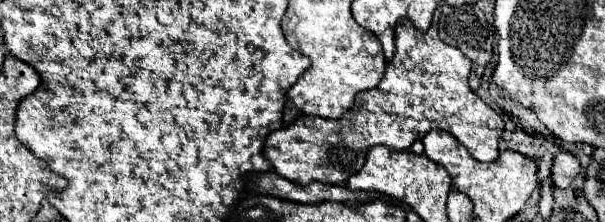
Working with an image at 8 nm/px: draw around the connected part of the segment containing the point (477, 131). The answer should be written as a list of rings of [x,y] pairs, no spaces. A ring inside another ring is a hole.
[[[399,21],[395,27],[395,57],[387,63],[385,75],[381,83],[375,89],[359,93],[353,109],[349,109],[341,119],[311,119],[311,117],[297,117],[295,123],[281,127],[279,131],[273,131],[267,141],[263,155],[267,155],[271,169],[279,173],[281,177],[297,183],[297,185],[309,185],[311,181],[323,181],[331,185],[341,185],[349,179],[351,173],[359,171],[365,163],[365,151],[375,145],[385,145],[391,151],[405,151],[411,147],[413,141],[421,139],[429,129],[443,129],[455,135],[475,157],[477,161],[489,163],[499,157],[499,139],[503,135],[505,123],[503,119],[477,97],[475,91],[471,91],[467,75],[471,73],[471,61],[455,47],[443,43],[437,35],[437,27],[429,27],[427,33],[417,31],[411,21]]]

